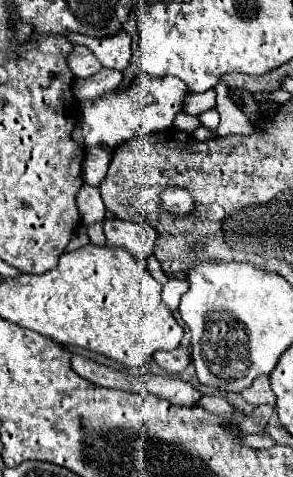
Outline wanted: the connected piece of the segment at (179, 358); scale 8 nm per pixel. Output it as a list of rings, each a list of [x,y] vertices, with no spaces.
[[[176,347],[172,351],[156,351],[154,361],[166,373],[182,373],[190,363],[190,351],[186,347]]]

